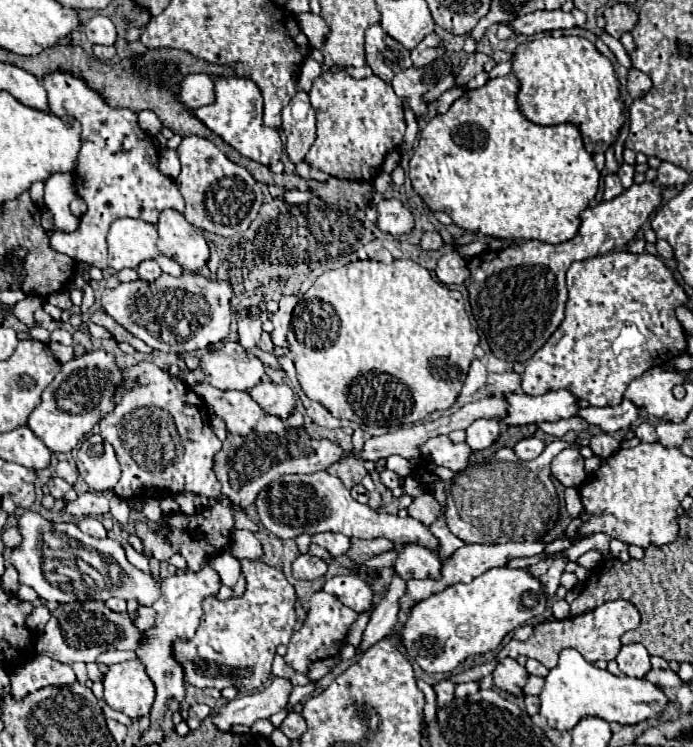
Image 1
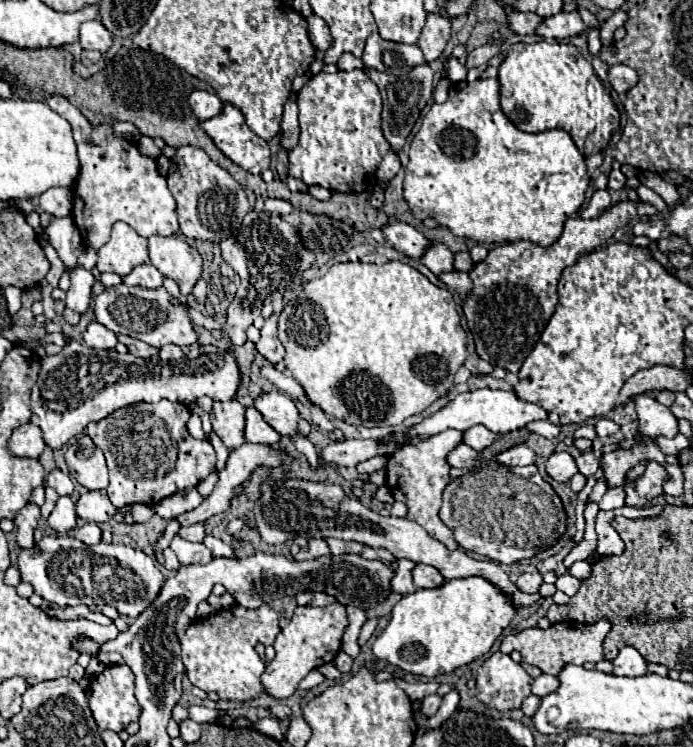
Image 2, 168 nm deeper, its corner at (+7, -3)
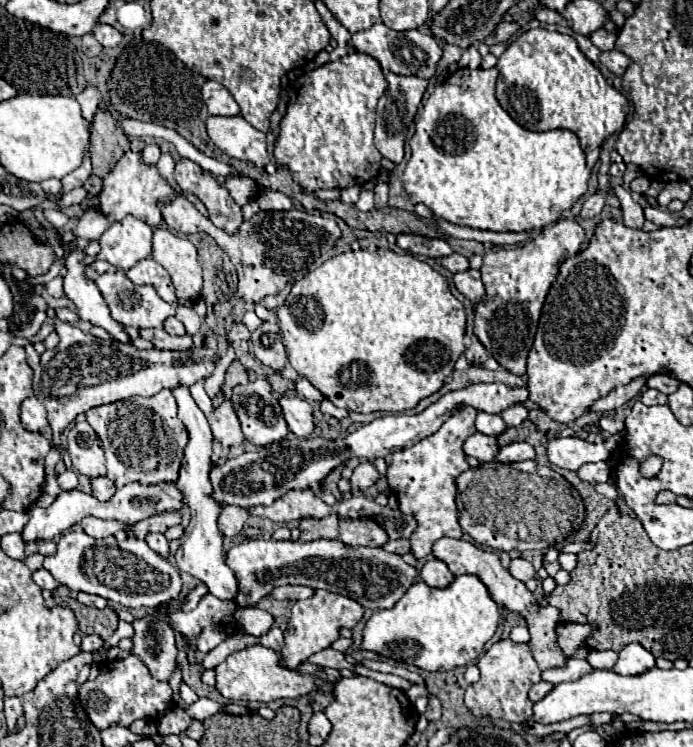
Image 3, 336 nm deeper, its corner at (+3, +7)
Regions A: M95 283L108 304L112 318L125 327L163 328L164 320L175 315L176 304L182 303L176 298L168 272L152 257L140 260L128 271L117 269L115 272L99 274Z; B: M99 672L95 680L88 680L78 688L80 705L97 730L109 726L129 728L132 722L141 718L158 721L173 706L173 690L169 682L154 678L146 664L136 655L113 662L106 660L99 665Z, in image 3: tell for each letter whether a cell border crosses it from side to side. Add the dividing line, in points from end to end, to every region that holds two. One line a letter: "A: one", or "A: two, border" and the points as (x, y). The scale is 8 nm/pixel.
A: two, border (125, 271), (125, 274), (134, 283), (151, 285), (165, 301), (175, 305)
B: one

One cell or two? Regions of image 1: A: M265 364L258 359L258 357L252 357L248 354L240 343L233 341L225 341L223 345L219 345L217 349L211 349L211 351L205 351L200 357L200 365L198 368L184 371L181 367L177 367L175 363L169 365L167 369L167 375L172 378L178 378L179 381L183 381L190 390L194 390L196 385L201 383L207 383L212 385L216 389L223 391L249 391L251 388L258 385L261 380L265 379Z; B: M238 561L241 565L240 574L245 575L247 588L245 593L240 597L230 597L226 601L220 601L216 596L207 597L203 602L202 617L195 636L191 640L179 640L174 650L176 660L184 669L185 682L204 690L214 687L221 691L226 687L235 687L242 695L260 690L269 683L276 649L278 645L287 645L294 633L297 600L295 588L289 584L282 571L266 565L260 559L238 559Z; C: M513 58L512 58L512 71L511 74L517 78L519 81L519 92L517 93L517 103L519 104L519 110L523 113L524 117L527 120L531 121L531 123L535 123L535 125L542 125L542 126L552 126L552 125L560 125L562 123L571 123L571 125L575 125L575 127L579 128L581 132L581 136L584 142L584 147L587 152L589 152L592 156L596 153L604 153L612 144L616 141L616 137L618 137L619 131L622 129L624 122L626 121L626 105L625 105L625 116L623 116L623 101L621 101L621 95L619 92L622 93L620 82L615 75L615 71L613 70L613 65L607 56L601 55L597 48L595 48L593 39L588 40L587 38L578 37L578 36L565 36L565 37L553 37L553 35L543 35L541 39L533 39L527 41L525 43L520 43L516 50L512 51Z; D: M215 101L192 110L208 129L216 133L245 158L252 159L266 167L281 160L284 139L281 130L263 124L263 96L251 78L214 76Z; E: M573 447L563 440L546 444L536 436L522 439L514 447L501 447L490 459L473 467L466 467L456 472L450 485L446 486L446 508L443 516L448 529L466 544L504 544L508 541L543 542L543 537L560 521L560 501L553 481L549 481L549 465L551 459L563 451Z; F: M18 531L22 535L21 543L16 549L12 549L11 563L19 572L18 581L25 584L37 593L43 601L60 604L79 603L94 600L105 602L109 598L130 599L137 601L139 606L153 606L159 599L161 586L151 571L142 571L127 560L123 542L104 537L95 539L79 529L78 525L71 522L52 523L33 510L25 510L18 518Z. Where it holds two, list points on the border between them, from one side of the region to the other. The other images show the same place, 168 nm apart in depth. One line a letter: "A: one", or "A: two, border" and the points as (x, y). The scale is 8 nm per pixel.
A: one
B: one
C: one
D: one
E: two, border (547, 445), (530, 460), (522, 460), (512, 450), (512, 447)
F: one

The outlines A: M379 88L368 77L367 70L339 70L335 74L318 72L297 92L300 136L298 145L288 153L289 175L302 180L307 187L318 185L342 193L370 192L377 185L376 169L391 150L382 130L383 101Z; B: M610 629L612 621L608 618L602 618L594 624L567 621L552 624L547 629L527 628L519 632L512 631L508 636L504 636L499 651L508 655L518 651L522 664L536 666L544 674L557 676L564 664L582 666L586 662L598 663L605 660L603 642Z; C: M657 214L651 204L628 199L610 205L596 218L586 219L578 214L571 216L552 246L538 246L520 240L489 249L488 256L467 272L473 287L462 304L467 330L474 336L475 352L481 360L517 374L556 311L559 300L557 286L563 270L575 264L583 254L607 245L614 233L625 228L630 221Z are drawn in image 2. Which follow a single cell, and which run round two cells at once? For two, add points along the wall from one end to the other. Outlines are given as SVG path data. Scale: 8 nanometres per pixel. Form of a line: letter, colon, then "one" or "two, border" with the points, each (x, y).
A: one
B: one
C: one

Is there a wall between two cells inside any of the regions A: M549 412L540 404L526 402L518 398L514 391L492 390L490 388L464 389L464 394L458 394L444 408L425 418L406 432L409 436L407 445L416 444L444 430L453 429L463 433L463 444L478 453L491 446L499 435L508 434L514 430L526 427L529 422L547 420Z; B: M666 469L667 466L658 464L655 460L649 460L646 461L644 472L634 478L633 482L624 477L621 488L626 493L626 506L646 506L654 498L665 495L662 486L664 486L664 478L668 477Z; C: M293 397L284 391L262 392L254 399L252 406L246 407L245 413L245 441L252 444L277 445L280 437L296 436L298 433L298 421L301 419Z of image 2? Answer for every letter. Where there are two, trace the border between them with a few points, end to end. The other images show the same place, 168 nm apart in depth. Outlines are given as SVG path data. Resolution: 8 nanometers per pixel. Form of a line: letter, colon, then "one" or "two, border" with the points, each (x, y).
A: two, border (463, 433), (471, 425), (481, 423), (497, 436)
B: one
C: two, border (251, 406), (266, 421), (281, 436)

